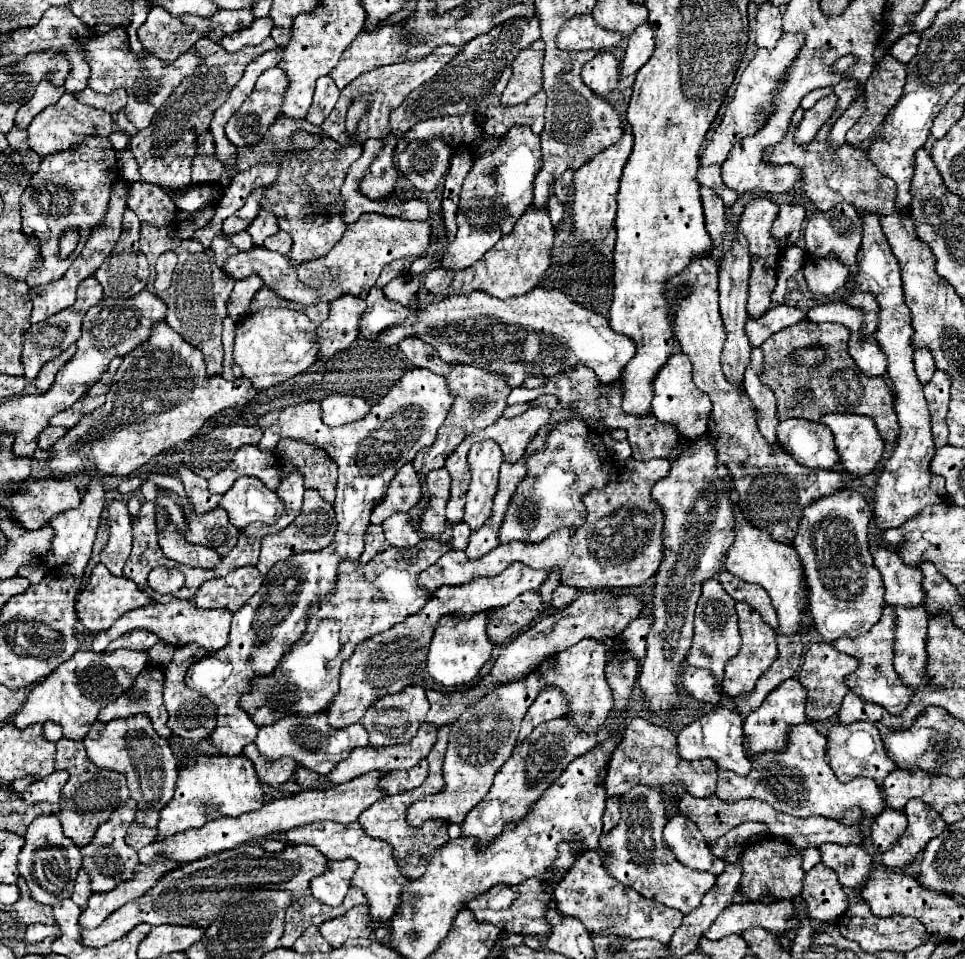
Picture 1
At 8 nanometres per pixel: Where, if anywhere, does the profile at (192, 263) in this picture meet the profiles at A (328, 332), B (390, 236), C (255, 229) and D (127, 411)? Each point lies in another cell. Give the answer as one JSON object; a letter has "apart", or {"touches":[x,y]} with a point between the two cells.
{"A":"apart","B":{"touches":[226,274]},"C":"apart","D":{"touches":[195,348]}}

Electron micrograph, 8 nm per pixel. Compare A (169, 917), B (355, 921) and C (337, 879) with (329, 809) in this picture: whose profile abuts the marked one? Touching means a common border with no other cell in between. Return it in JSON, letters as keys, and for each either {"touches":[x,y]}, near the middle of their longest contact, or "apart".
{"A":{"touches":[218,852]},"B":"apart","C":"apart"}

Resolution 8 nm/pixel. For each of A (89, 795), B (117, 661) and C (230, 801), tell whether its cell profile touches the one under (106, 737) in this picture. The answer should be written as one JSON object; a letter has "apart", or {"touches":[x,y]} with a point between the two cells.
{"A":{"touches":[106,769]},"B":{"touches":[88,730]},"C":{"touches":[175,783]}}

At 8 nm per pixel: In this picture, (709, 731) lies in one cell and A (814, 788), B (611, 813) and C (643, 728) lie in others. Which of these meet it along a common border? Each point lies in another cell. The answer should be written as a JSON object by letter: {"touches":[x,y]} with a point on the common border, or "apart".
{"A":{"touches":[736,772]},"B":"apart","C":{"touches":[695,759]}}

